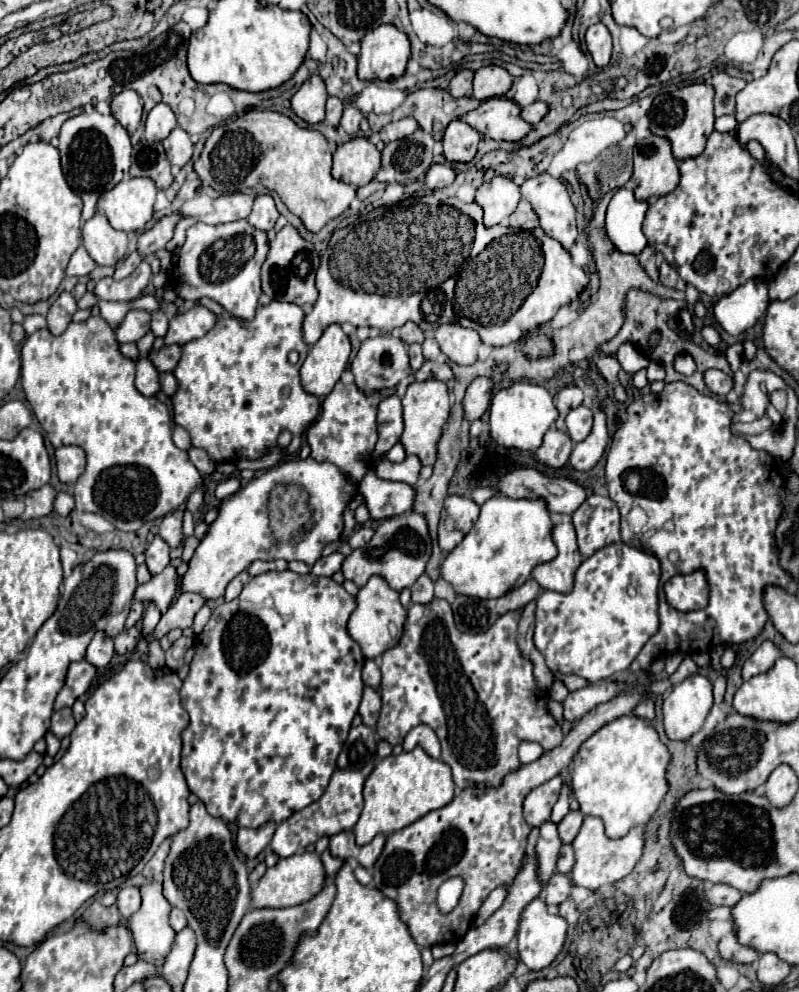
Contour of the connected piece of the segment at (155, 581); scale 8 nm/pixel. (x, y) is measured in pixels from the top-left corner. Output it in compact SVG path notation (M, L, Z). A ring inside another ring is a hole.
M168 564L162 574L152 576L150 582L138 586L134 600L153 602L156 604L156 608L164 614L170 608L170 604L174 602L176 594L178 594L178 574L176 574L176 568Z

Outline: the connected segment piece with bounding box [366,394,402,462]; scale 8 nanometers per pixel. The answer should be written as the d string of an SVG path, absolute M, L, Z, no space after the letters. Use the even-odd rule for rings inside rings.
M394 394L394 396L388 396L380 402L380 408L378 408L378 442L376 442L376 448L372 450L372 454L368 456L366 462L372 462L374 458L388 452L400 440L400 434L402 434L402 402Z

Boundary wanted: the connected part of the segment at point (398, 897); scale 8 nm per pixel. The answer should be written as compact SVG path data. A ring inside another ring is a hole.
M624 692L618 698L596 706L572 726L570 734L558 748L546 752L540 760L510 772L502 786L490 788L488 792L476 788L462 790L448 806L428 812L414 824L388 836L384 852L372 870L372 886L396 902L400 920L408 926L408 932L418 946L428 948L434 944L456 944L464 938L488 894L502 884L510 884L520 870L530 834L530 828L522 816L522 802L526 794L560 774L572 762L580 744L596 730L620 716L632 714L640 698L642 694L638 692ZM452 876L464 878L464 894L450 914L442 914L436 906L436 892L438 886Z

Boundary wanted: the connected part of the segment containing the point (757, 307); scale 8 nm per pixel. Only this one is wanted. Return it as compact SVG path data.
M754 278L738 286L734 292L722 296L714 304L712 316L728 334L738 336L752 328L766 314L768 304L770 298L766 280Z

